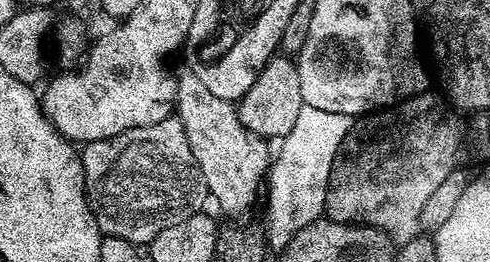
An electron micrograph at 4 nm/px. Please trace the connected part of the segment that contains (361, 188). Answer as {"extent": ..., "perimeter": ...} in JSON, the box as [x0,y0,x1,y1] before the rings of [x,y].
{"extent":[324,93,460,245],"perimeter":[[[417,93],[395,105],[389,106],[387,109],[377,110],[375,113],[369,114],[360,124],[353,126],[348,134],[344,136],[343,142],[340,144],[338,154],[332,160],[332,171],[328,174],[328,188],[324,193],[324,215],[333,219],[336,223],[364,223],[367,227],[376,227],[379,231],[384,231],[393,244],[399,245],[410,241],[415,235],[421,234],[420,218],[422,217],[422,208],[426,206],[426,200],[438,189],[438,185],[442,185],[442,181],[446,181],[446,177],[457,166],[456,149],[460,145],[460,123],[457,112],[450,109],[447,102],[435,99],[432,95],[423,95]]]}

